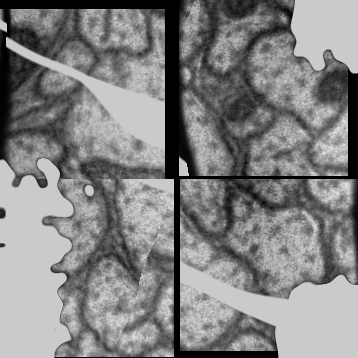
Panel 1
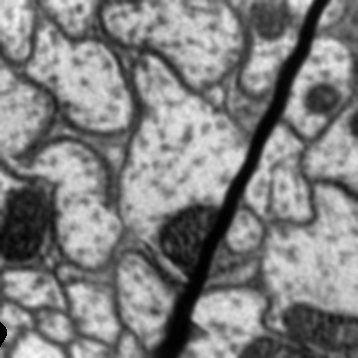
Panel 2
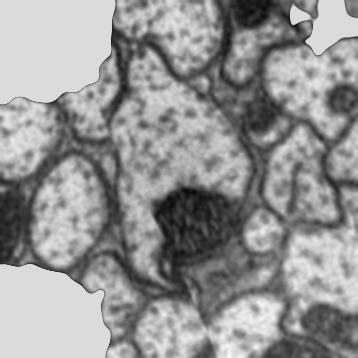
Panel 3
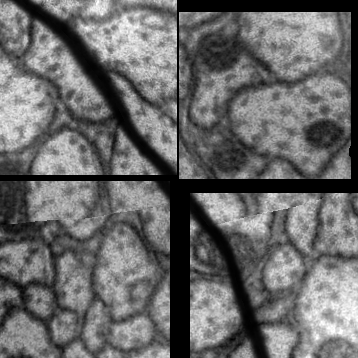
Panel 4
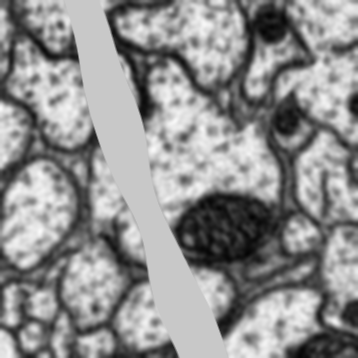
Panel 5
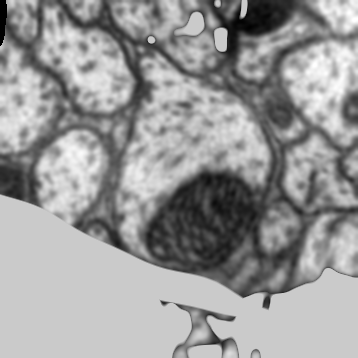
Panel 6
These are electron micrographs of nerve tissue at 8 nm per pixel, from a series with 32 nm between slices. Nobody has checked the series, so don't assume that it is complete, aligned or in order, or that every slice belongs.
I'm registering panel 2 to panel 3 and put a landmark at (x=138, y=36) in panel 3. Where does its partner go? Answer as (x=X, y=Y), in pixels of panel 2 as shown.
(x=136, y=43)

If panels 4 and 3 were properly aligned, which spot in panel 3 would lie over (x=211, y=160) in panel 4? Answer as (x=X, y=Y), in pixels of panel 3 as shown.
(x=243, y=119)

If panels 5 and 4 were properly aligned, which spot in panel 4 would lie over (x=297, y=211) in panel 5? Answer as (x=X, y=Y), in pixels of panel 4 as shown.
(x=284, y=244)

